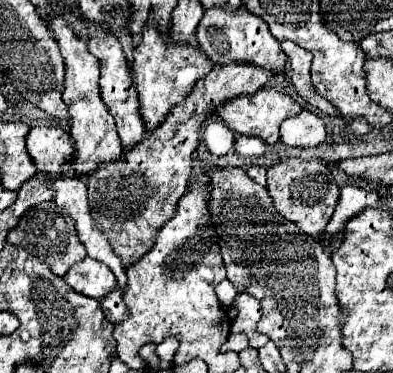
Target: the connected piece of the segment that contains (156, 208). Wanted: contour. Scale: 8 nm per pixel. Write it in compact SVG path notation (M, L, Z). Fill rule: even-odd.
M231 62L225 66L215 64L213 70L193 86L185 100L165 116L161 126L157 126L153 132L147 132L145 138L131 150L123 152L119 160L103 164L85 178L91 216L107 236L123 266L137 262L137 258L141 258L153 246L155 232L169 218L173 218L177 200L187 190L191 178L193 152L201 140L201 124L213 106L239 94L257 92L271 78L271 70L253 66L249 62Z

